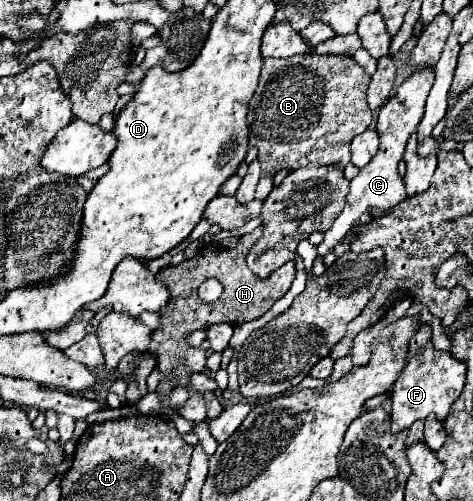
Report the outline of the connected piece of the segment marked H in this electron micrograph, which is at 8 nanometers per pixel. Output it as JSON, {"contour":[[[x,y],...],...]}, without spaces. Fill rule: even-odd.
{"contour":[[[258,227],[251,233],[243,235],[234,250],[225,249],[221,245],[205,243],[193,259],[185,259],[181,265],[169,265],[157,273],[157,279],[171,291],[171,307],[163,311],[161,325],[153,329],[151,343],[149,343],[149,353],[153,353],[159,359],[159,367],[167,371],[175,359],[187,359],[193,371],[201,371],[206,365],[206,354],[191,353],[191,347],[183,343],[183,333],[195,331],[195,329],[207,329],[213,323],[231,323],[231,325],[241,325],[245,321],[261,317],[279,297],[283,297],[293,279],[295,279],[295,263],[287,261],[285,265],[279,267],[279,271],[273,271],[267,279],[259,279],[253,271],[247,267],[246,257],[249,249],[261,238],[263,228]],[[215,277],[223,285],[223,295],[215,303],[203,303],[197,299],[197,287],[207,279]]]}

